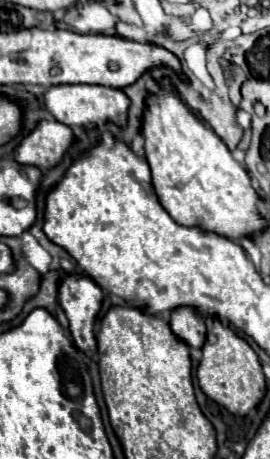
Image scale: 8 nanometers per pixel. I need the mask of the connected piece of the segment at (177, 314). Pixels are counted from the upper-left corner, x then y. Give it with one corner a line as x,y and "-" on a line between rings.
176,308
170,318
170,328
178,340
186,342
190,348
202,348
206,340
206,324
192,308

